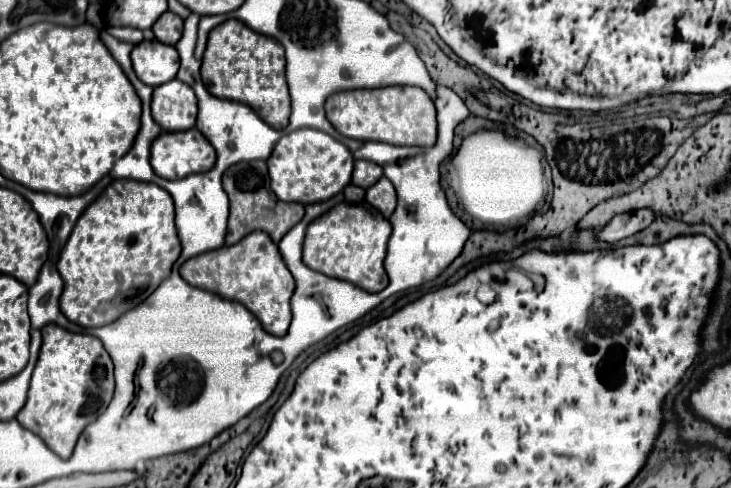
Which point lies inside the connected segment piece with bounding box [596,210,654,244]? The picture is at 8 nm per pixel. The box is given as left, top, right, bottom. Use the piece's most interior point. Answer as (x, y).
(622, 225)

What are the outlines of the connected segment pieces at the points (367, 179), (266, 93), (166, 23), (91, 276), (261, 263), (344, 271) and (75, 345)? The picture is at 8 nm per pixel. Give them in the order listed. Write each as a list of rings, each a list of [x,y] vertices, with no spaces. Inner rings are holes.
[[[356,160],[354,172],[352,172],[352,184],[360,188],[370,188],[374,182],[382,178],[382,168],[368,160]]]
[[[226,20],[210,32],[202,58],[202,80],[210,94],[248,104],[266,124],[284,130],[290,118],[290,96],[284,76],[284,48],[238,20]]]
[[[164,12],[156,24],[152,26],[152,32],[156,36],[156,40],[160,40],[162,44],[176,44],[182,38],[182,24],[184,20],[172,12]]]
[[[114,180],[78,218],[66,246],[60,252],[58,272],[64,280],[64,292],[60,296],[60,308],[64,316],[84,328],[96,328],[114,322],[130,308],[142,304],[160,282],[172,272],[174,262],[180,256],[180,240],[174,226],[174,202],[172,196],[152,184],[138,180]]]
[[[250,232],[234,246],[222,246],[186,260],[180,268],[180,276],[190,286],[244,304],[260,320],[266,332],[274,336],[284,336],[288,332],[292,320],[290,298],[294,294],[294,278],[286,268],[278,246],[266,232]]]
[[[343,201],[309,224],[304,239],[304,264],[330,278],[348,280],[362,290],[380,292],[388,286],[384,258],[390,232],[390,222],[370,204],[348,206]]]
[[[56,324],[42,328],[42,348],[30,380],[28,400],[16,420],[40,436],[62,460],[72,456],[82,430],[110,404],[114,394],[114,366],[102,342],[90,334],[72,334]]]

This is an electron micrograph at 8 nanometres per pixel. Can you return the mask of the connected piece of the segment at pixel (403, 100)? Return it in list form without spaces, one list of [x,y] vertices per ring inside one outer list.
[[[414,86],[336,92],[326,100],[326,118],[342,136],[364,142],[376,140],[396,146],[432,146],[438,136],[434,102],[422,88]]]

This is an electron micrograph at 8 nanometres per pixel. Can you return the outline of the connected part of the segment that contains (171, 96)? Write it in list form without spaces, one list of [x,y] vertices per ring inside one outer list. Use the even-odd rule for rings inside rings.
[[[172,80],[154,88],[152,118],[164,130],[188,130],[196,124],[196,114],[196,96],[188,84]]]

